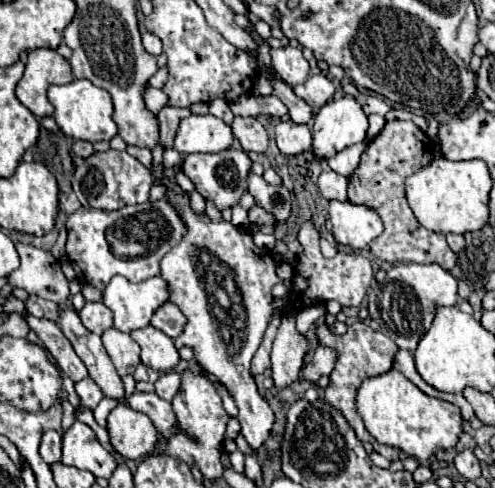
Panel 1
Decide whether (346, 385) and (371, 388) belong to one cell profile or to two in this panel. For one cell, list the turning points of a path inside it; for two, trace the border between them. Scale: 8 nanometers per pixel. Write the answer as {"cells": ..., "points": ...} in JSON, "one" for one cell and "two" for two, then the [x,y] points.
{"cells":"two","points":[[393,369],[379,376],[367,377],[358,388],[355,399],[357,413],[364,421],[366,430],[379,442]]}

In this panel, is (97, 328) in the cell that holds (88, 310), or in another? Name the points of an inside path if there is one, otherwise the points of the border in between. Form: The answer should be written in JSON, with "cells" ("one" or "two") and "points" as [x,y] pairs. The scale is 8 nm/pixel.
{"cells":"one","points":[[96,315]]}

